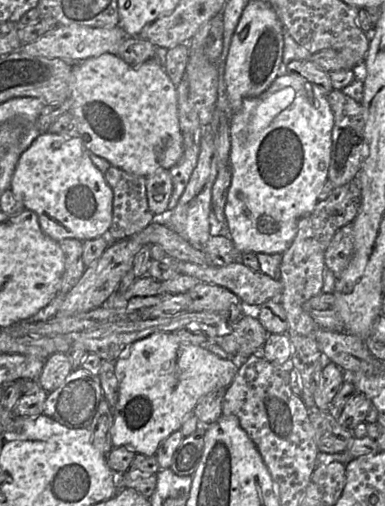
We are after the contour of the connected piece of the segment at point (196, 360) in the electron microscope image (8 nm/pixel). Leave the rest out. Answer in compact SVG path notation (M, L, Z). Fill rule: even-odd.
M157 332L133 342L115 360L118 401L113 408L112 445L127 446L136 453L155 456L160 443L182 427L199 400L212 391L227 388L240 366L230 358L221 358L206 347L182 342L174 333Z

